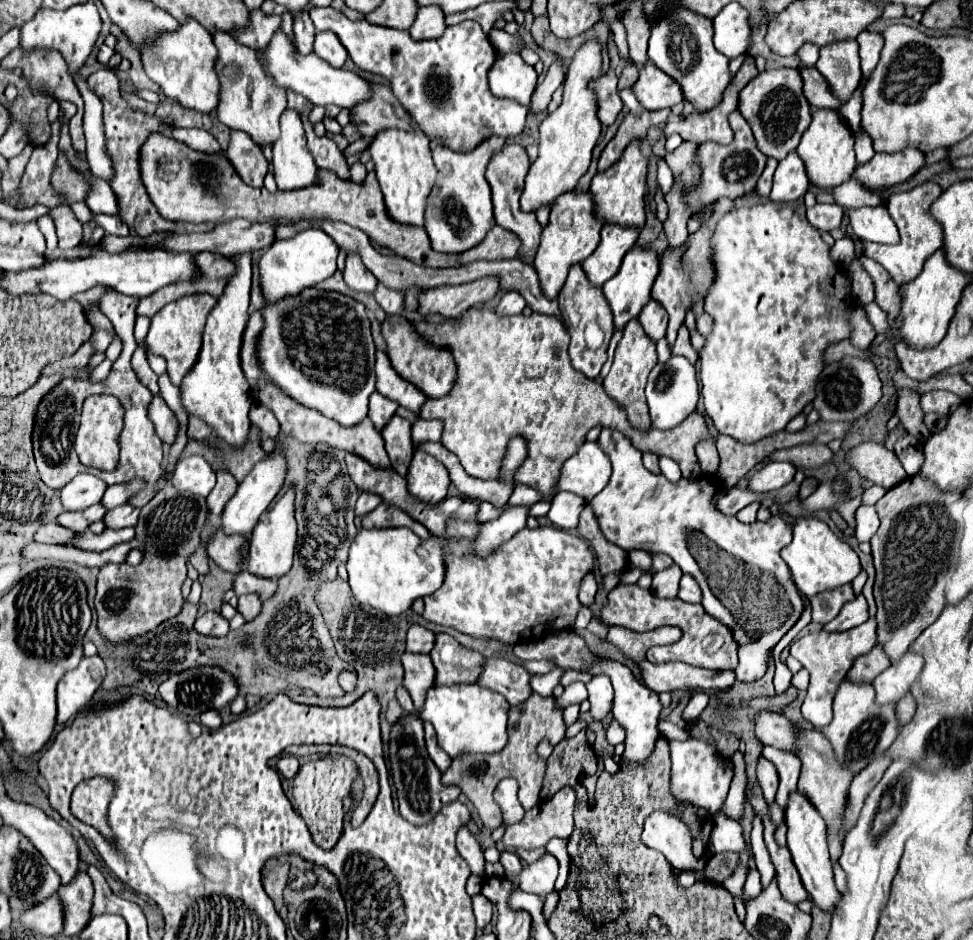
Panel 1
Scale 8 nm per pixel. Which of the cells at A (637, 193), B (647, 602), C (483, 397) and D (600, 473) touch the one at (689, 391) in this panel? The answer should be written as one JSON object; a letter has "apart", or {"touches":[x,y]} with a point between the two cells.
{"A":"apart","B":"apart","C":{"touches":[675,426]},"D":"apart"}

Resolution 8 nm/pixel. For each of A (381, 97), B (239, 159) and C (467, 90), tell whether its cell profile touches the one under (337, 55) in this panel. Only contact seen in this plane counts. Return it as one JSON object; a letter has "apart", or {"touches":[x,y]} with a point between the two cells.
{"A":"apart","B":"apart","C":{"touches":[337,37]}}

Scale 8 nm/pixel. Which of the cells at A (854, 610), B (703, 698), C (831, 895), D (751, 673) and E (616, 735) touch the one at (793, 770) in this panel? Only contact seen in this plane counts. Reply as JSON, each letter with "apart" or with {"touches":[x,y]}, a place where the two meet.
{"A":"apart","B":"apart","C":{"touches":[788,797]},"D":"apart","E":"apart"}

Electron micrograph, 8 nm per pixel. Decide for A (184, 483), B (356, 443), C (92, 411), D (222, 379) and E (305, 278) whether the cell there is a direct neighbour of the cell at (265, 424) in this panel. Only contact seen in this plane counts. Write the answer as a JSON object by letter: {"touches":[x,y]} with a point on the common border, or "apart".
{"A":"apart","B":{"touches":[273,413]},"C":"apart","D":{"touches":[249,416]},"E":"apart"}

